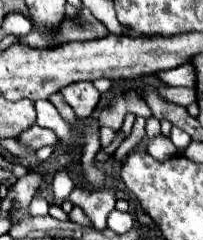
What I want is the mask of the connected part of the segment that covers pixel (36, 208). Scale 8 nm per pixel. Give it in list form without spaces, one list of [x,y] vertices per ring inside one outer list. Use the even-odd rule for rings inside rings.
[[[35,196],[30,204],[30,215],[46,215],[49,206],[44,198]]]

